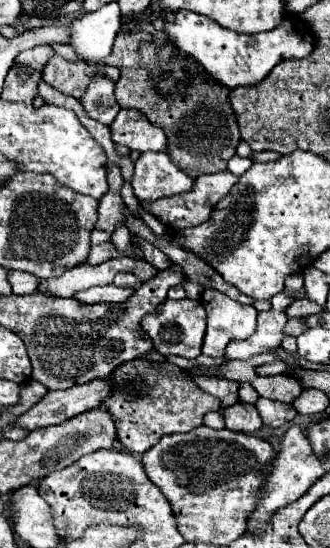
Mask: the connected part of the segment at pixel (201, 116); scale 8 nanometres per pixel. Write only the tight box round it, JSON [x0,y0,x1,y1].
[104,30,240,178]

